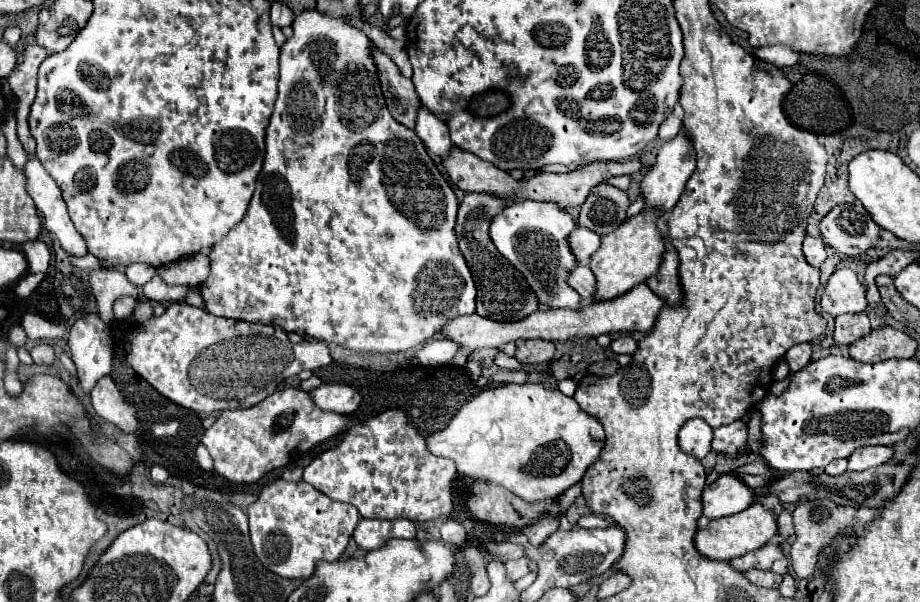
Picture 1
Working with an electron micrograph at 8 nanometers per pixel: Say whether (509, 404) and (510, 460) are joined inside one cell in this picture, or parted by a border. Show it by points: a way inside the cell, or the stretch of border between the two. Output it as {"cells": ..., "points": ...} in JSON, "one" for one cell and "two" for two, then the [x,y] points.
{"cells":"one","points":[[507,456]]}

